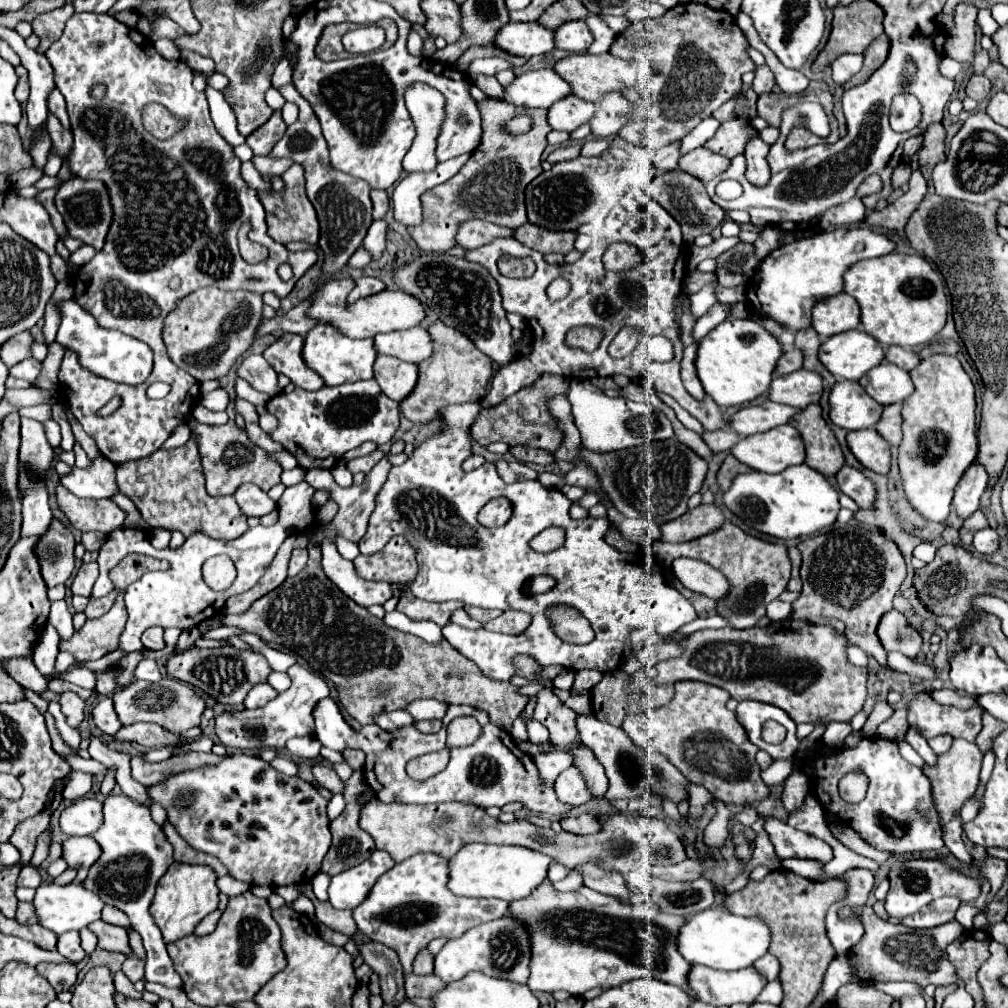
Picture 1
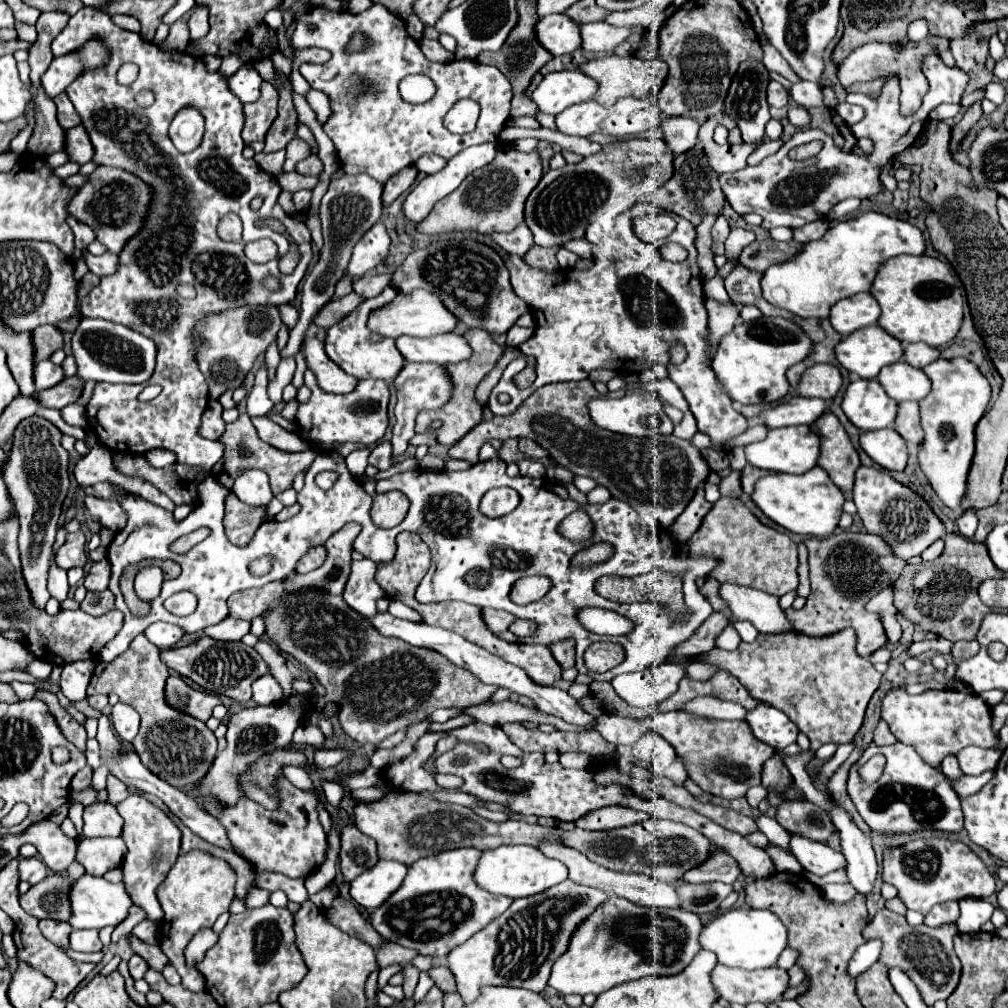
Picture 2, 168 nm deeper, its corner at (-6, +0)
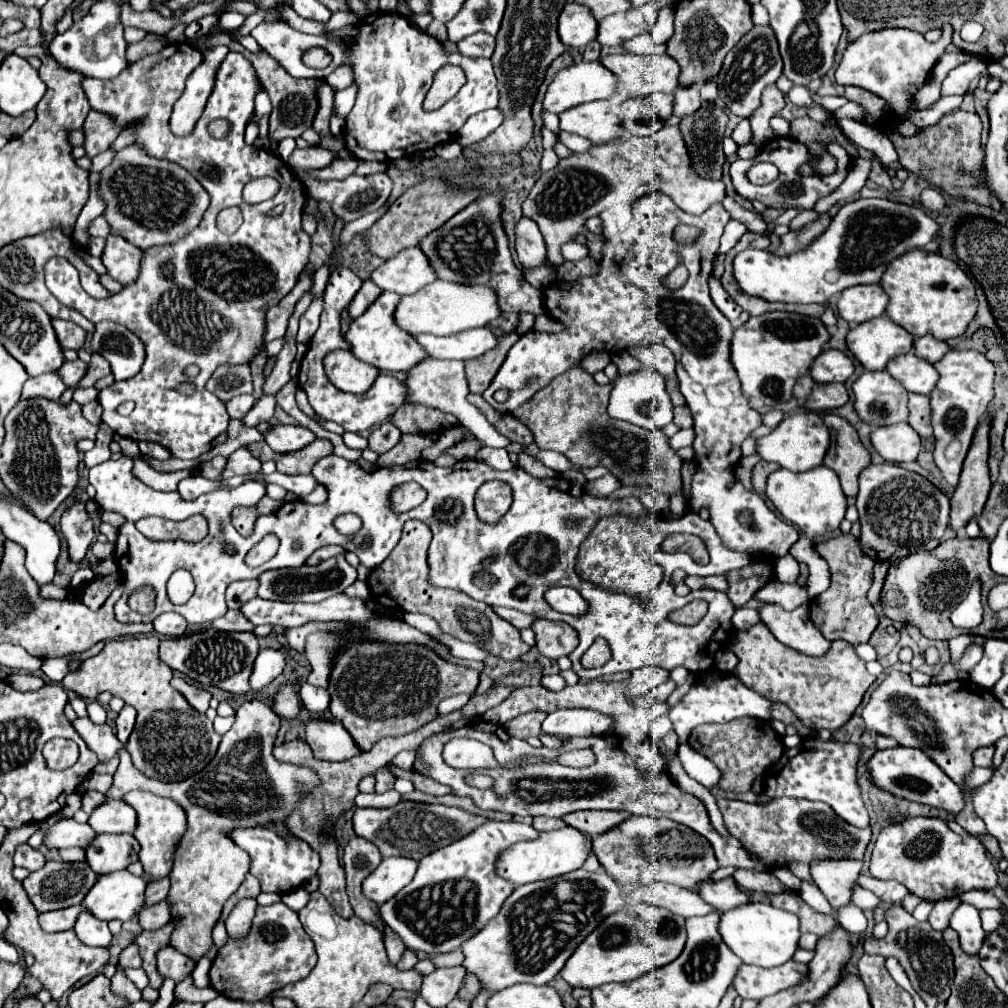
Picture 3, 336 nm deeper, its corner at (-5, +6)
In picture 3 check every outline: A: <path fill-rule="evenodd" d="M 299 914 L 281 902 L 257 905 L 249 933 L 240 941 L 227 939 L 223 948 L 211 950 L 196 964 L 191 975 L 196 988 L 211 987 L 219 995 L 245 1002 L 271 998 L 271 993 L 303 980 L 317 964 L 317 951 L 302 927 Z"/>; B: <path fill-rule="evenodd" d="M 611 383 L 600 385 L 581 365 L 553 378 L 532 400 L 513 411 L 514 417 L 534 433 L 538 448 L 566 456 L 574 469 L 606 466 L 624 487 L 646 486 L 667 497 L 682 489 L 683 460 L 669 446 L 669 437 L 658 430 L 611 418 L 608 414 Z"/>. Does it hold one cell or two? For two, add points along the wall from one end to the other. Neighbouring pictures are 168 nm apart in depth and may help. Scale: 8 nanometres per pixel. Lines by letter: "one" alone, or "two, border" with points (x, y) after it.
A: two, border (217, 950), (208, 971), (211, 986)
B: one

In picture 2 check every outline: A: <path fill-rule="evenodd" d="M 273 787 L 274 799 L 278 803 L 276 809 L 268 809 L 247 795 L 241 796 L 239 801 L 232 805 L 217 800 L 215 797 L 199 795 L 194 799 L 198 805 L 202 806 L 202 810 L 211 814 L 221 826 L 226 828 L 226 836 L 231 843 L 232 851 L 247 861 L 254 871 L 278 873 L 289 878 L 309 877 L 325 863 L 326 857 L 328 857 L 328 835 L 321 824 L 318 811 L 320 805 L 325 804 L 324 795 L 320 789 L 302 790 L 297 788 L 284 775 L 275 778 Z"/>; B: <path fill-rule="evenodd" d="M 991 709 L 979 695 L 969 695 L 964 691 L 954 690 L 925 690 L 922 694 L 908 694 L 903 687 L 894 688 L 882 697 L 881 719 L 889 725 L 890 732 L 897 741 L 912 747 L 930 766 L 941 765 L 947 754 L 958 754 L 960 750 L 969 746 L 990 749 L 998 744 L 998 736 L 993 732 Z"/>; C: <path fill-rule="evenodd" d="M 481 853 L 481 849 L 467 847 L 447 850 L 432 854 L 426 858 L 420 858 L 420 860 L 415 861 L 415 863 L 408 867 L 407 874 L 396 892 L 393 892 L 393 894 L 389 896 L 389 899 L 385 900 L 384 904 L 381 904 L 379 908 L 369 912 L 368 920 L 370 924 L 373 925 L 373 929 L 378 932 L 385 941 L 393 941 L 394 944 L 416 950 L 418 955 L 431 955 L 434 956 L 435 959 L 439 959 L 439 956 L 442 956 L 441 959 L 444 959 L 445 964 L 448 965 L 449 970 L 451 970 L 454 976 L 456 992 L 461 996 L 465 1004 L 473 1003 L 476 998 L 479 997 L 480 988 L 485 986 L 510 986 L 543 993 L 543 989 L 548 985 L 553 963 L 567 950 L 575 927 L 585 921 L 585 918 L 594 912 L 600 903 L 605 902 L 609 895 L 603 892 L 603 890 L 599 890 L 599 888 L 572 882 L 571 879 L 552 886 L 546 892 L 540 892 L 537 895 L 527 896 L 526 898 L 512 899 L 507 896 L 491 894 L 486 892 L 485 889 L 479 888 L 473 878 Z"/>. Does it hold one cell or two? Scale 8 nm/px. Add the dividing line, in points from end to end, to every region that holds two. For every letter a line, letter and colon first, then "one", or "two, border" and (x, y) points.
A: one
B: one
C: two, border (513, 899), (501, 915), (457, 945), (443, 958)

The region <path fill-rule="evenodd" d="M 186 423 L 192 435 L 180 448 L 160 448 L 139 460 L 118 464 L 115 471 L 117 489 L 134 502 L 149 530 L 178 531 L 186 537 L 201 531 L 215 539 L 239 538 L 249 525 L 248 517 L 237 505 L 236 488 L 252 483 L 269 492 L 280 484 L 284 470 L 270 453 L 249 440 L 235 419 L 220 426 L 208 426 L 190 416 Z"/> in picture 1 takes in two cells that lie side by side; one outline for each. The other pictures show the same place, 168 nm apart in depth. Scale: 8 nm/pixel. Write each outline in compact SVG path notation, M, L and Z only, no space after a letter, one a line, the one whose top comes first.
M188 417L187 425L192 435L198 440L199 452L206 481L206 489L213 496L234 495L241 484L252 483L264 492L280 484L282 473L281 464L271 458L270 453L263 451L249 440L246 431L239 428L235 419L229 419L223 425L200 424L195 418Z
M191 435L180 448L160 448L139 460L118 464L115 475L118 491L134 502L149 530L162 528L178 531L186 537L201 531L215 539L229 540L239 538L249 529L248 517L239 509L235 495L213 496L207 492L195 435Z

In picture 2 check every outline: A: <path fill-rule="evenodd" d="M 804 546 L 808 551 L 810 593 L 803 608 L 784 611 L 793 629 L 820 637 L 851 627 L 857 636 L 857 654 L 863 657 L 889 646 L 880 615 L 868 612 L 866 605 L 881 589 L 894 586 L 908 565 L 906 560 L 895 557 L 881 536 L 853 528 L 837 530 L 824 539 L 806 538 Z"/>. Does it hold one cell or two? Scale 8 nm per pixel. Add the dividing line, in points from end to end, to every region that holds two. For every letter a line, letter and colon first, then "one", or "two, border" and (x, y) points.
A: one

